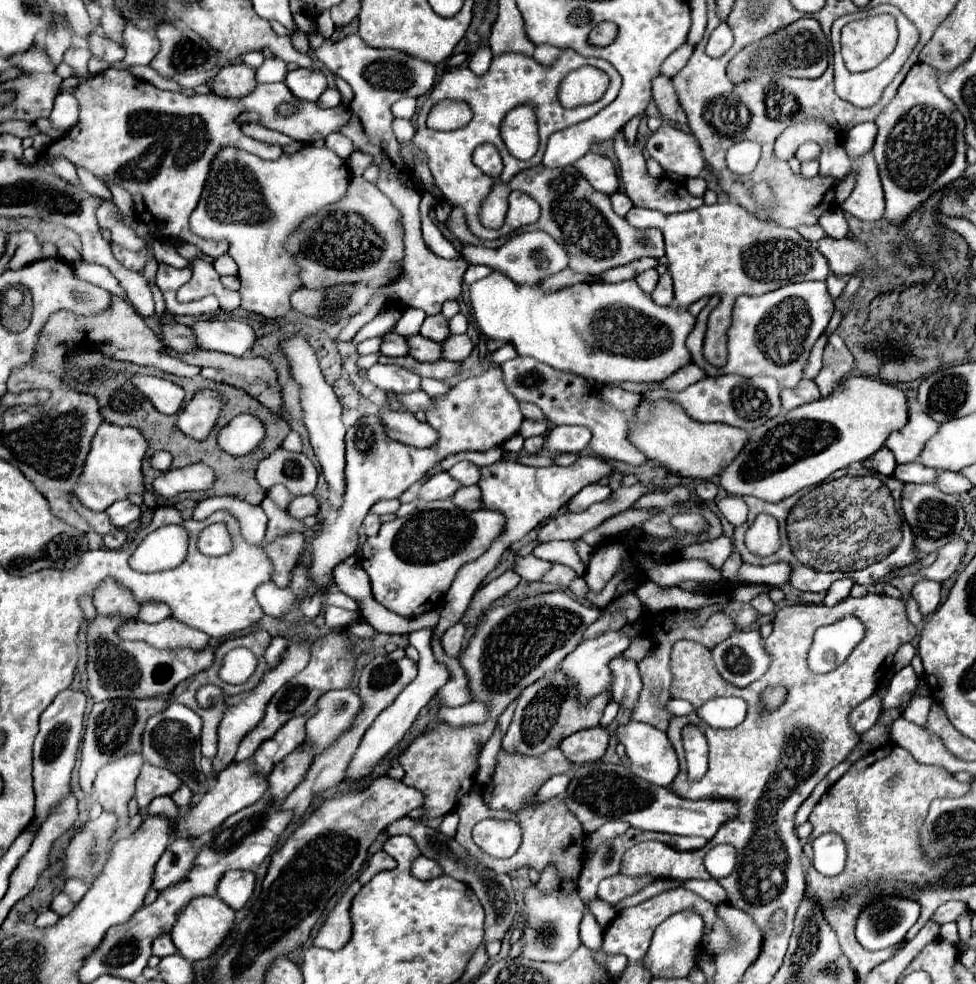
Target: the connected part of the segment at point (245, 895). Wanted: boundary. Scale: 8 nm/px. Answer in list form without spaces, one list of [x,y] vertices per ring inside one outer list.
[[[230,870],[226,876],[222,876],[222,882],[218,882],[218,896],[234,910],[240,910],[248,898],[252,896],[256,876],[254,872],[242,872],[242,870]]]

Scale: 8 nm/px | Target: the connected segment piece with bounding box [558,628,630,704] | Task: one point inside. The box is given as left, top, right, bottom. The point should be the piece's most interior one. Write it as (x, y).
(588, 665)

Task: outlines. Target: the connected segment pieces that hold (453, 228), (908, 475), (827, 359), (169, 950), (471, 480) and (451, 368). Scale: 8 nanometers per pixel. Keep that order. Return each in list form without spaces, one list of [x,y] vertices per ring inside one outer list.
[[[456,208],[454,214],[450,214],[450,218],[448,218],[448,222],[446,222],[446,228],[460,240],[462,246],[466,246],[466,244],[478,246],[478,240],[468,232],[468,228],[466,228],[466,224],[464,224],[464,212],[462,212],[460,208]]]
[[[910,462],[910,464],[898,464],[898,468],[894,470],[894,478],[902,480],[902,482],[934,482],[936,478],[936,470],[934,468],[926,468],[918,462]]]
[[[834,332],[826,344],[822,372],[818,372],[818,376],[814,378],[816,386],[820,388],[820,394],[828,396],[832,392],[832,388],[852,370],[852,364],[854,364],[854,358],[852,358],[850,350],[846,348],[846,344],[838,336],[838,332]]]
[[[170,934],[158,936],[158,940],[154,940],[154,944],[152,944],[152,954],[154,954],[154,956],[164,958],[164,956],[170,956],[170,954],[174,954],[174,952],[176,952],[176,948],[174,948],[174,944],[172,944],[172,940],[170,940]]]
[[[458,462],[458,464],[454,464],[454,466],[448,470],[448,474],[454,476],[454,480],[458,480],[462,486],[476,484],[478,478],[480,478],[478,466],[476,466],[476,464],[470,464],[470,462]]]
[[[380,356],[378,358],[380,364],[398,364],[410,372],[416,372],[420,377],[434,378],[436,380],[444,380],[450,378],[458,372],[458,364],[456,362],[420,362],[414,360],[412,356],[402,356],[402,358],[388,358],[388,356]]]

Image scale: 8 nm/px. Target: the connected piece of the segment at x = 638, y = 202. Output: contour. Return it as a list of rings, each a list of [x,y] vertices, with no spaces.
[[[618,132],[614,136],[614,150],[620,162],[620,178],[626,190],[626,196],[632,200],[634,206],[638,208],[650,208],[650,210],[660,210],[662,214],[678,214],[678,212],[686,212],[686,210],[694,210],[698,206],[704,204],[702,198],[690,196],[684,182],[678,180],[670,180],[670,178],[652,178],[646,170],[646,160],[642,156],[642,144],[636,142],[634,146],[628,146],[624,140],[624,134]]]

